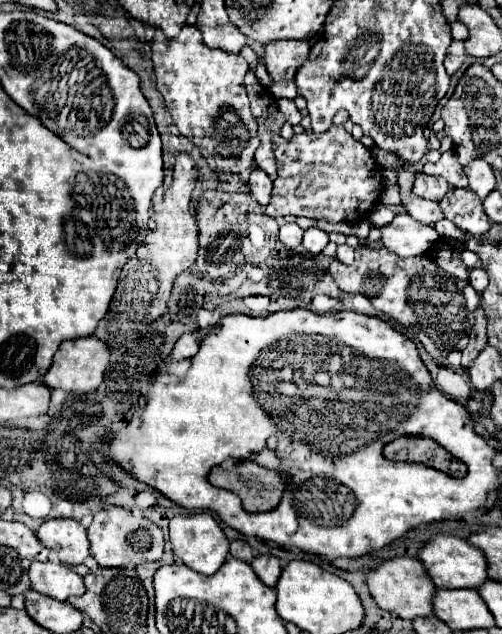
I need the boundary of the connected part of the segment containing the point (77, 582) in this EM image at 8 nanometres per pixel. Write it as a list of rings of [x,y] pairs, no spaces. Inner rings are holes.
[[[57,561],[33,563],[29,567],[29,579],[33,591],[57,601],[67,601],[69,597],[85,593],[83,579],[73,569]]]

